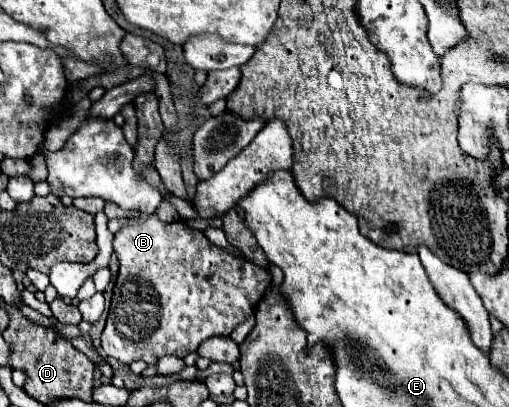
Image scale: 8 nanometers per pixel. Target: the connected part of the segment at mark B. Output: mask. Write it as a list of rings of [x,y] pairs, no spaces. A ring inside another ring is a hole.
[[[137,213],[137,217],[131,217],[129,219],[129,225],[121,227],[117,233],[115,233],[115,253],[117,253],[117,259],[119,259],[119,275],[117,275],[117,281],[115,281],[115,287],[113,287],[113,299],[111,299],[111,309],[109,309],[109,317],[107,317],[107,355],[109,357],[115,357],[119,359],[121,363],[133,363],[133,361],[145,361],[147,365],[157,365],[157,361],[165,355],[177,355],[177,357],[185,357],[193,351],[197,351],[197,347],[209,339],[209,337],[215,337],[215,335],[231,335],[231,331],[247,317],[255,311],[257,303],[261,301],[261,297],[265,295],[269,283],[271,283],[271,275],[267,269],[251,263],[251,261],[245,261],[245,259],[239,259],[239,257],[233,257],[231,253],[227,253],[225,249],[221,247],[215,247],[207,241],[207,237],[197,231],[197,229],[191,229],[187,227],[183,221],[175,221],[175,223],[163,223],[157,213],[153,215],[147,215],[145,221],[139,219],[141,213]]]

